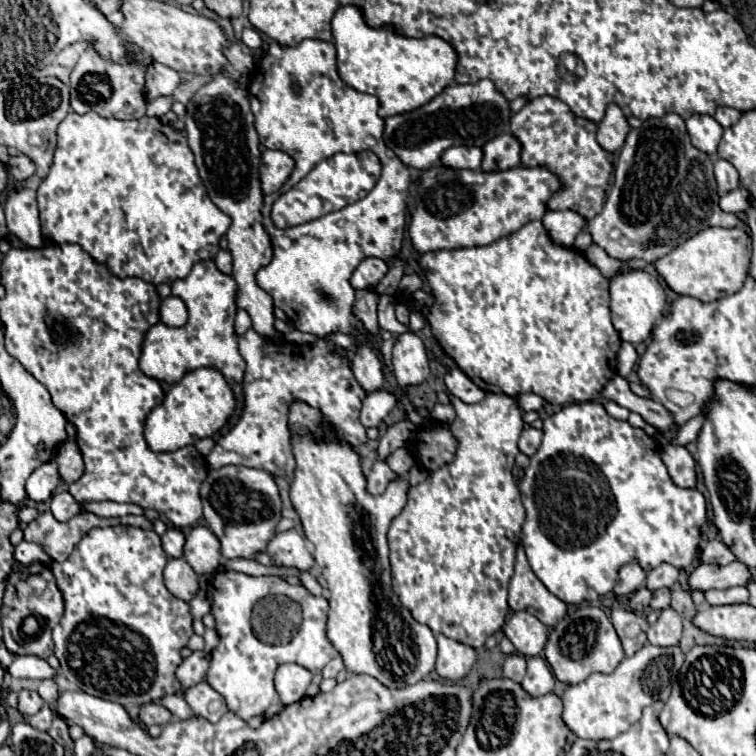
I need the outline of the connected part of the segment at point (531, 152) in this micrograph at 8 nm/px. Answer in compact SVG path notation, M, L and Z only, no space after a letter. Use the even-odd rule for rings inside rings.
M537 97L511 117L509 129L521 143L521 165L545 167L561 181L561 187L547 201L551 211L571 209L585 219L593 219L601 213L609 177L613 173L613 153L601 149L595 141L597 125L593 121L575 117L569 105L555 97Z

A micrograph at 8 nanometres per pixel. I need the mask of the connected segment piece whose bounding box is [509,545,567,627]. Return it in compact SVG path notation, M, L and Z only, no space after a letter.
M521 545L517 549L515 573L509 583L509 607L513 611L527 609L547 627L555 627L567 615L567 605L559 601L559 597L555 597L539 581L539 577L535 577L535 573L531 573L529 561Z

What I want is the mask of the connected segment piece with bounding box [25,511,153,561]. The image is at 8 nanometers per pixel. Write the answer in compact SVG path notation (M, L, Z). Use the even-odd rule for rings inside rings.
M47 511L29 523L29 527L25 529L25 541L39 543L53 561L65 561L89 529L107 527L107 525L135 525L141 529L153 529L153 523L145 515L103 519L93 513L83 511L75 515L73 519L69 519L67 523L61 523L53 517L51 511Z

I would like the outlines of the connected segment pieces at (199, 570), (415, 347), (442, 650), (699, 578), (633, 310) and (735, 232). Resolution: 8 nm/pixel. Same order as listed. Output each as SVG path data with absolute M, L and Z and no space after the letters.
M197 525L193 531L187 535L183 557L187 563L195 569L197 575L217 571L221 565L221 553L219 553L219 539L211 529Z
M415 333L399 335L393 347L393 373L401 387L421 385L429 377L429 359L423 341Z
M437 635L437 645L439 645L437 667L435 667L437 675L449 681L463 679L475 663L475 649L445 635Z
M733 561L731 565L725 567L701 563L689 575L689 591L705 593L709 589L727 589L733 585L747 585L749 579L751 579L749 569L739 561Z
M643 269L617 271L609 279L609 293L611 293L611 319L619 337L631 343L647 341L657 325L657 319L663 319L663 311L667 305L667 295L661 283Z
M707 227L699 231L695 237L677 245L665 257L657 259L655 269L675 293L695 297L703 303L711 303L719 297L737 293L743 287L751 263L751 245L747 241L749 237L743 229Z

